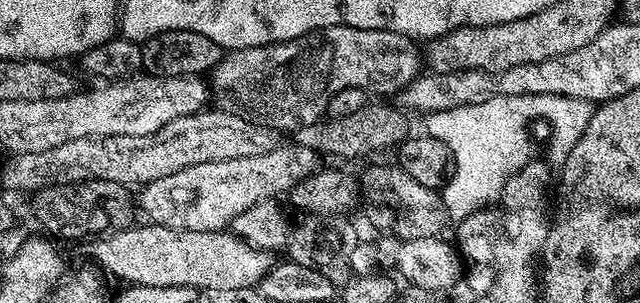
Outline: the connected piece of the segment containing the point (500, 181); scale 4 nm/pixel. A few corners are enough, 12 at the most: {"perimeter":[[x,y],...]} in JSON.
{"perimeter":[[525,95],[425,116],[461,221],[497,204],[532,155]]}

